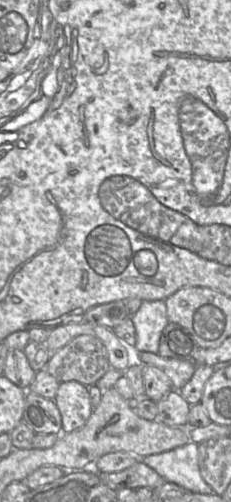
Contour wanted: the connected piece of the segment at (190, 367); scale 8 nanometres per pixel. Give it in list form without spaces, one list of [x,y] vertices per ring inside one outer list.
[[[140,352],[140,361],[162,370],[171,380],[173,390],[179,391],[192,378],[197,365],[193,361],[164,358],[158,353]]]

